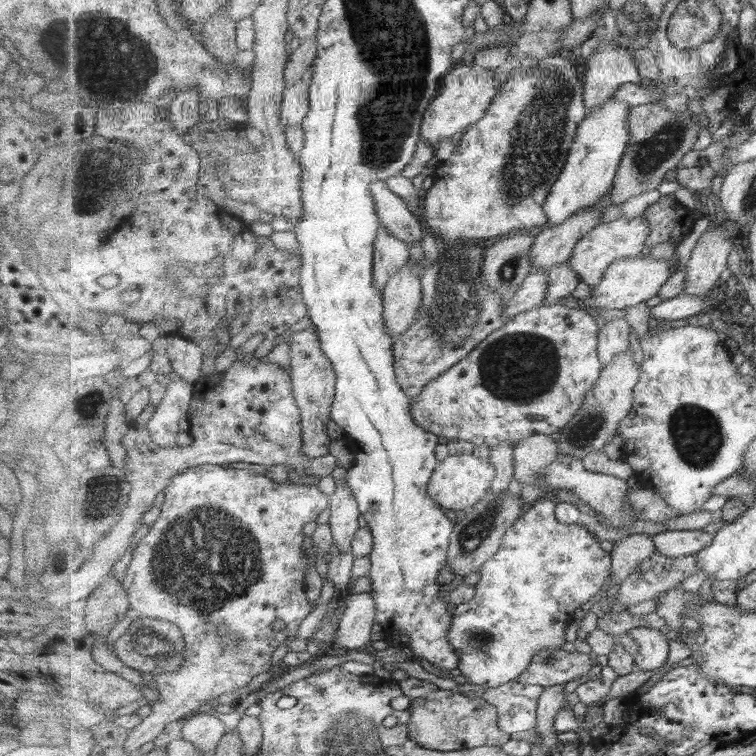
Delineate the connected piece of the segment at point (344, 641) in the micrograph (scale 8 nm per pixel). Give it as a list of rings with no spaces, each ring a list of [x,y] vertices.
[[[370,592],[361,594],[351,593],[351,602],[343,612],[333,638],[333,647],[345,651],[359,651],[370,649],[373,640],[373,626],[377,618],[377,602]]]

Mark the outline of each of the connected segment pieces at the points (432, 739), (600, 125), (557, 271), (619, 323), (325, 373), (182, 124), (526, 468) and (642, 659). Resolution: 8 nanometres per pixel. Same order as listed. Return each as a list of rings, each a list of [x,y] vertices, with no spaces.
[[[439,688],[429,695],[410,700],[407,709],[411,710],[410,736],[423,748],[452,752],[485,745],[500,747],[511,740],[509,733],[499,726],[498,708],[483,695],[463,696],[457,690]]]
[[[613,98],[605,105],[587,112],[587,118],[579,123],[575,144],[567,157],[566,166],[547,197],[545,209],[549,215],[548,224],[559,225],[571,219],[571,215],[595,207],[603,202],[603,197],[614,190],[614,181],[622,158],[629,148],[631,129],[629,128],[629,112],[632,106]]]
[[[571,261],[561,262],[548,270],[549,289],[545,304],[561,304],[561,298],[571,296],[582,283],[578,273],[571,267]]]
[[[617,318],[605,322],[598,336],[598,354],[604,366],[610,364],[615,356],[629,350],[629,322],[625,318]]]
[[[309,328],[291,336],[290,368],[292,369],[292,384],[295,396],[298,396],[299,408],[303,412],[303,456],[315,460],[331,452],[331,436],[327,434],[327,422],[331,419],[332,406],[336,397],[337,374],[332,361],[322,350],[316,328]]]
[[[185,88],[168,104],[166,112],[169,123],[177,133],[191,132],[202,119],[203,114],[199,110],[199,100],[201,100],[199,90],[200,88]]]
[[[534,435],[519,441],[515,447],[515,480],[541,486],[537,478],[543,478],[545,467],[553,463],[559,455],[559,440],[555,442],[549,435]]]
[[[633,628],[631,637],[637,642],[638,651],[634,656],[637,668],[649,672],[667,664],[669,637],[657,628]]]

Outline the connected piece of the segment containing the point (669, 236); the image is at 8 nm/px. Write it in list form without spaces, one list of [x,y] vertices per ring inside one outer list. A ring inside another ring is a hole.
[[[663,194],[643,212],[651,225],[646,250],[657,244],[678,244],[691,232],[695,218],[690,210],[677,202],[673,194]]]

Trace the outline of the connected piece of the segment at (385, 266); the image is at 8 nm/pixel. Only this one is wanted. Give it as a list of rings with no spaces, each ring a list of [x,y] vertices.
[[[389,229],[379,230],[375,243],[374,284],[382,292],[390,279],[409,262],[409,243],[397,239]]]

